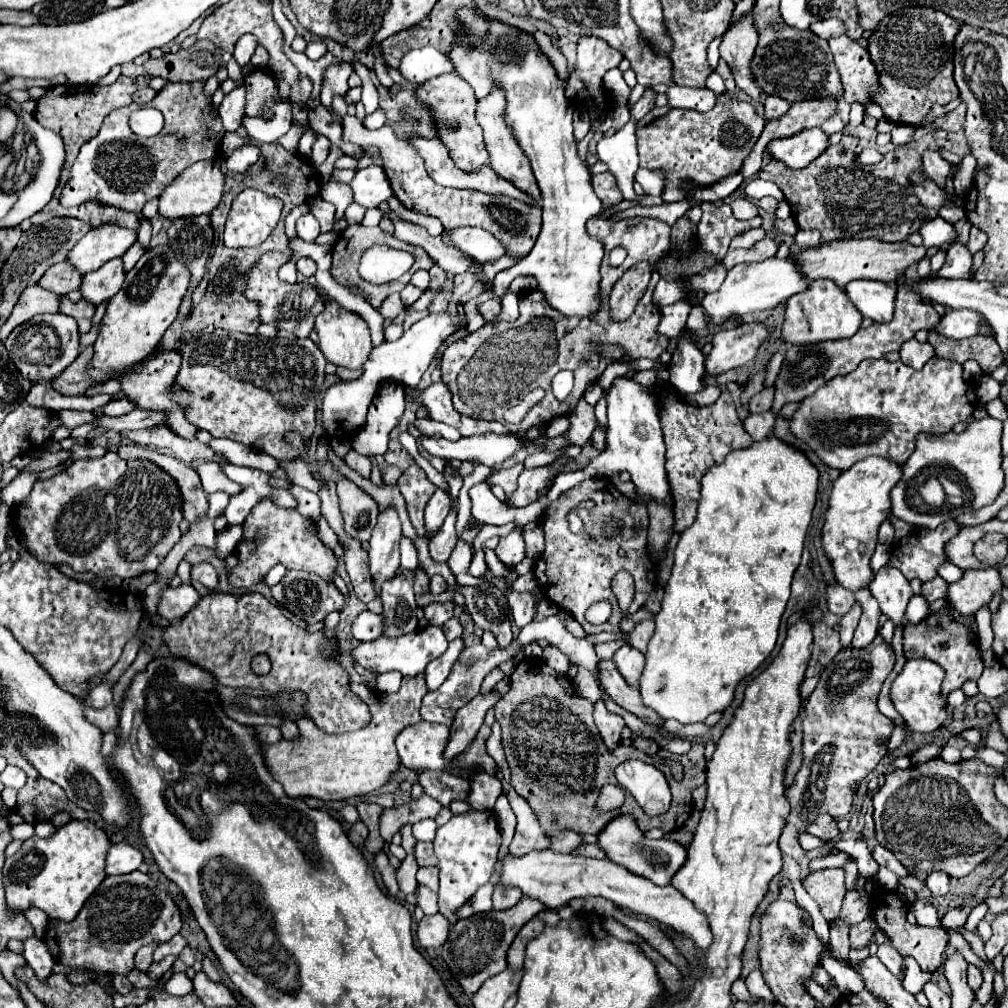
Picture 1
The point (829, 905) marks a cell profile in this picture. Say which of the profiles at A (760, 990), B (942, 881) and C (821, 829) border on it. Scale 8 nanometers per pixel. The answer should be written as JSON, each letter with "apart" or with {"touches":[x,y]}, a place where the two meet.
{"A":"apart","B":"apart","C":"apart"}

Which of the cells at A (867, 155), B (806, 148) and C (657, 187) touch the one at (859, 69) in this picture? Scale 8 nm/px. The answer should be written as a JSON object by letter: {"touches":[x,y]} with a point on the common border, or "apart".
{"A":"apart","B":"apart","C":"apart"}

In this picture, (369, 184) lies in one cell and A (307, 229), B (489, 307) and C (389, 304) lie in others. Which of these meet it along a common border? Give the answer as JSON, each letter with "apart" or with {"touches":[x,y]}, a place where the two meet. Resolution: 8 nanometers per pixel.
{"A":"apart","B":"apart","C":"apart"}

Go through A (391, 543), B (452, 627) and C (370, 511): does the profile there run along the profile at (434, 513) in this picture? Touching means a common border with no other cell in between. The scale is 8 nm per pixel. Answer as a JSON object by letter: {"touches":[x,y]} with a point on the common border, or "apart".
{"A":"apart","B":"apart","C":"apart"}

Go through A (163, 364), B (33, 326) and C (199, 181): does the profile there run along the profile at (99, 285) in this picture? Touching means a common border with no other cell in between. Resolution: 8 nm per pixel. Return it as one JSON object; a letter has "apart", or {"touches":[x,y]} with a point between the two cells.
{"A":"apart","B":"apart","C":"apart"}

